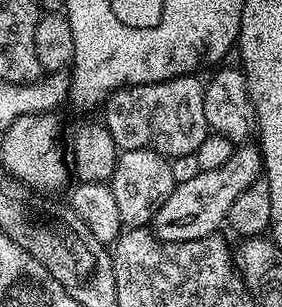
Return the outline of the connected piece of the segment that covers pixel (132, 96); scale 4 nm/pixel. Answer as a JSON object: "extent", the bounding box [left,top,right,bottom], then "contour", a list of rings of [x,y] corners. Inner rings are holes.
{"extent":[103,76,211,160],"contour":[[[197,76],[172,78],[166,82],[127,86],[109,95],[103,103],[103,125],[111,132],[118,151],[147,148],[170,160],[196,154],[211,133],[207,112],[203,112],[205,82],[199,79]]]}

